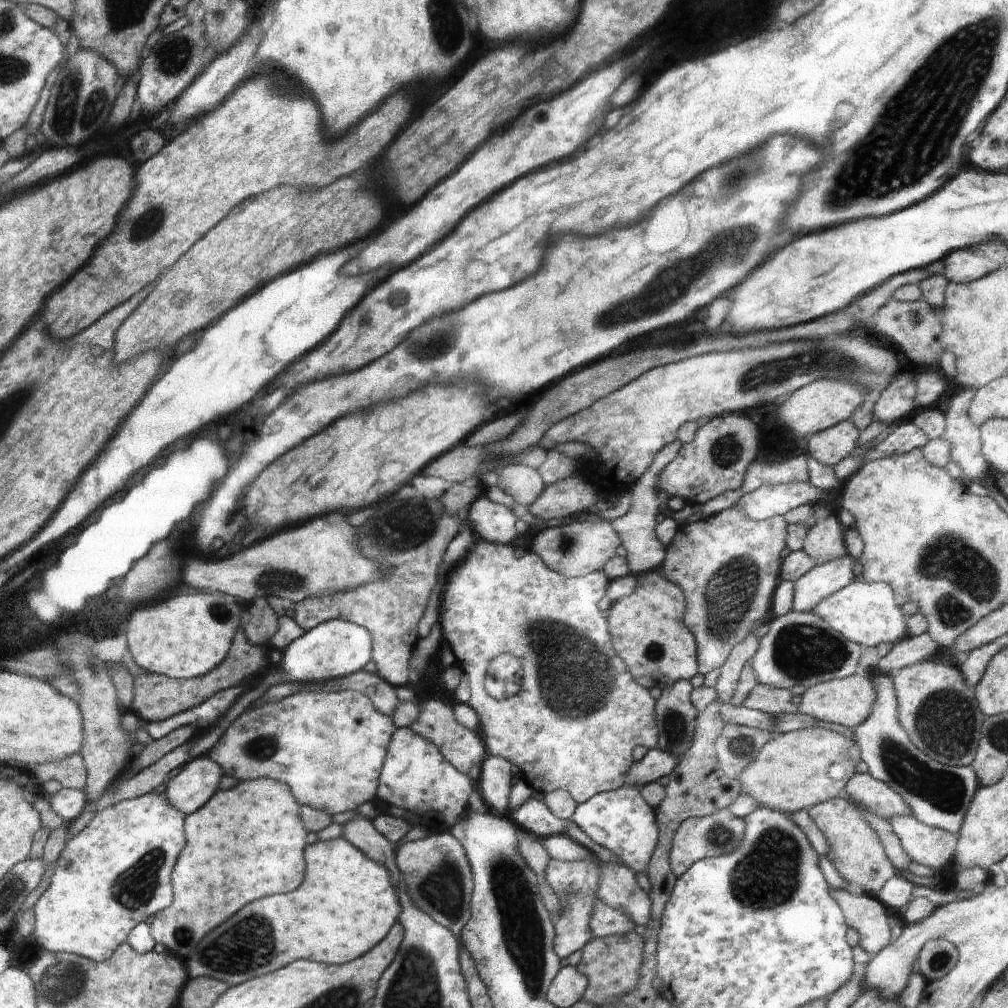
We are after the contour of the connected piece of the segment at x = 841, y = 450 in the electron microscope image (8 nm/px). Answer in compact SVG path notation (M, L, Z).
M840 422L839 425L829 427L820 433L815 433L806 440L808 456L818 460L822 465L838 464L842 458L850 456L858 442L858 430L854 423Z

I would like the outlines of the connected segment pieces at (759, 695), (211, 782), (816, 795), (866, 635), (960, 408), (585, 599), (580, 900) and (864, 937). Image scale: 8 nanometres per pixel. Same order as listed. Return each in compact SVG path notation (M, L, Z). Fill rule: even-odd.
M758 684L743 703L748 709L757 709L776 717L785 713L796 713L797 704L792 704L791 692Z
M205 754L192 758L182 772L168 783L167 792L176 807L194 814L214 798L226 775L224 768Z
M815 727L780 733L760 750L759 757L754 758L738 778L741 785L740 794L752 797L760 808L779 811L792 815L801 809L831 800L842 792L842 788L860 762L861 751L854 740L842 734Z
M853 581L819 603L811 612L830 624L844 638L862 647L874 648L882 642L896 645L906 636L907 622L902 618L898 598L894 598L894 588L881 581L873 584Z
M961 389L948 404L942 438L951 445L951 460L962 470L963 479L969 483L980 482L988 473L989 465L981 452L979 428L970 421L968 415L972 398L978 389Z
M477 539L475 545L469 549L468 555L465 557L466 560L463 559L460 566L454 568L448 574L448 580L446 580L441 604L439 605L441 607L439 623L442 624L442 638L449 645L455 657L456 665L468 678L470 700L468 700L467 705L474 709L474 712L478 715L481 738L484 738L484 745L487 747L488 753L492 754L492 756L508 758L510 762L518 764L524 770L524 774L526 774L526 778L528 778L528 782L532 786L542 784L540 780L546 776L552 784L564 788L577 804L584 803L591 800L596 794L614 791L626 786L627 771L631 769L634 761L634 749L638 746L644 746L647 750L656 747L659 730L656 730L654 708L657 708L657 706L654 706L654 704L657 704L657 702L654 702L654 698L650 696L650 692L646 687L640 688L634 682L634 678L628 674L624 662L616 656L616 652L612 648L610 634L606 630L606 620L600 616L600 610L596 606L598 600L607 595L607 590L610 588L610 580L607 576L602 571L595 571L580 577L562 576L558 571L544 568L544 562L540 560L535 552L526 551L526 554L522 554L522 556L514 556L512 550L513 548L510 545L496 545L495 543ZM502 652L510 652L510 654L518 656L518 660L524 666L524 684L522 684L522 690L516 696L512 696L508 700L505 699L504 702L496 702L494 698L490 698L488 694L482 692L482 678L485 676L488 662ZM530 670L534 670L534 676L526 676L526 672L530 672Z
M551 859L545 876L549 886L554 890L562 904L562 914L556 920L556 938L554 938L554 953L560 959L569 957L577 950L584 950L592 940L590 930L591 907L596 898L596 890L599 888L599 871L597 862L565 862Z
M833 889L833 898L839 902L846 916L848 927L854 928L860 936L859 945L870 958L890 945L890 926L886 922L886 910L876 896L871 894L850 894L845 889Z

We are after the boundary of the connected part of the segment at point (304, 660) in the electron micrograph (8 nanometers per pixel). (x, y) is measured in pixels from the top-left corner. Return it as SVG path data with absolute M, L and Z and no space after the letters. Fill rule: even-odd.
M339 619L324 622L315 629L306 631L302 637L294 640L282 653L279 653L272 670L268 670L256 686L247 688L246 692L241 695L242 700L244 704L250 706L276 684L332 681L340 676L347 677L352 672L362 671L364 664L370 660L372 642L370 632L358 624Z

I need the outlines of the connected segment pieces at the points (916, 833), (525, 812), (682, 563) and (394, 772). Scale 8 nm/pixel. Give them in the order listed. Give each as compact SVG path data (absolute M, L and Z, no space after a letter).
M893 815L888 822L910 861L933 870L951 870L958 835L925 826L912 815Z
M530 797L512 815L521 831L536 835L538 839L565 834L569 822L554 814L543 800Z
M735 505L693 524L680 525L673 542L665 548L665 560L660 569L663 570L664 578L682 588L686 596L688 616L685 614L684 623L698 644L699 674L708 674L725 665L731 651L747 638L755 621L764 618L766 612L769 612L768 606L774 602L772 592L779 587L780 552L786 546L784 542L787 542L786 522L784 515L748 519Z
M409 728L397 729L391 740L388 762L383 763L384 774L379 775L380 797L388 804L388 810L410 822L444 822L444 826L454 826L458 818L464 819L478 788L472 782L472 774L460 774L436 746Z

